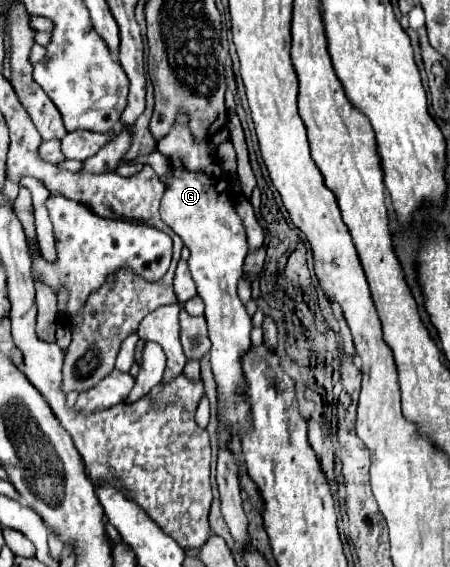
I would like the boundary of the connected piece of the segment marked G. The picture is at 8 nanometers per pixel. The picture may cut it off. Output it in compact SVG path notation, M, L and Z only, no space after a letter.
M177 114L173 128L167 136L157 142L157 150L169 160L171 172L161 180L165 184L165 196L161 200L161 220L171 226L171 230L189 248L189 270L197 284L197 294L205 302L205 320L211 338L211 366L217 380L217 390L223 400L225 420L233 426L233 440L229 448L235 456L241 456L239 426L249 422L247 396L239 394L243 390L241 356L251 346L251 316L245 312L237 296L237 282L243 276L243 260L247 256L247 236L243 222L229 198L227 178L223 178L223 168L215 158L215 144L211 140L197 140L187 126L187 116Z

